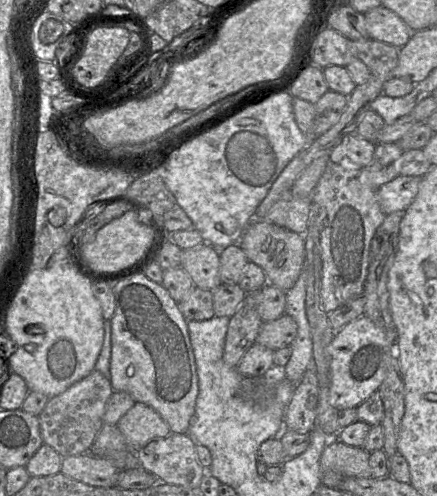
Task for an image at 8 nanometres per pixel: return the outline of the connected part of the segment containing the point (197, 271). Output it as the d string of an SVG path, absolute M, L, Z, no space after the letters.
M207 243L182 250L181 267L190 275L195 287L214 290L222 284L219 249Z

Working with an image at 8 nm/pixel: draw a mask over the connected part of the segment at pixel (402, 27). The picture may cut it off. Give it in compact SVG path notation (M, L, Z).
M382 5L367 11L364 15L370 39L401 48L413 33L396 13Z

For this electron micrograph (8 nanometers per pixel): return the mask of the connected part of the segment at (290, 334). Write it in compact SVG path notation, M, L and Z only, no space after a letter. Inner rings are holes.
M283 314L278 319L263 323L256 343L259 343L273 351L290 346L297 336L297 324L294 319Z

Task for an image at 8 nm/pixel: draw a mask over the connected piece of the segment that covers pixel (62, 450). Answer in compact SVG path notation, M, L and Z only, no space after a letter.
M93 370L63 393L50 397L38 416L44 444L51 446L62 458L89 452L104 425L106 403L113 392L110 380Z

